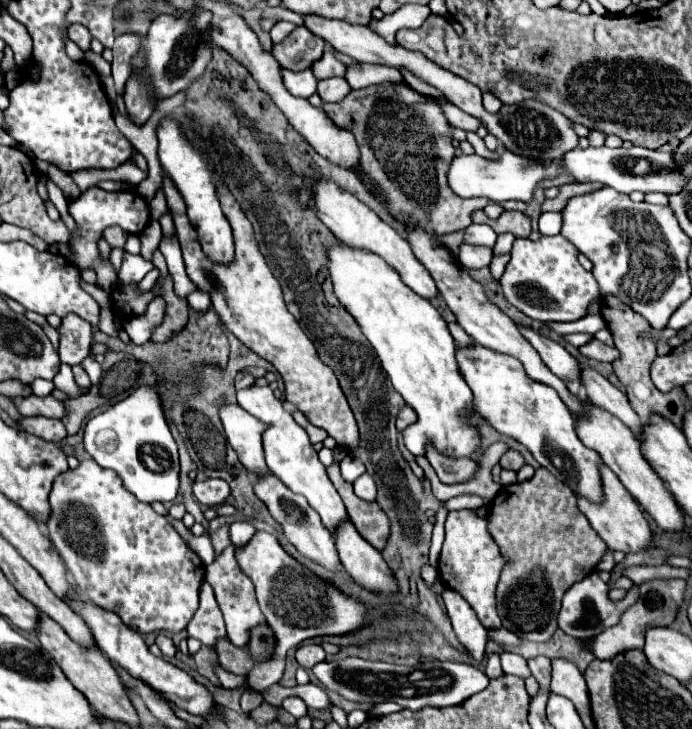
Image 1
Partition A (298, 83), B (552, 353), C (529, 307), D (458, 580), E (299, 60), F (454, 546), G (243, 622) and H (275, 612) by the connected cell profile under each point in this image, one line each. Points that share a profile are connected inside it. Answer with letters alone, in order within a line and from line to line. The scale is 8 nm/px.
A
B
C
D F
E
G
H

